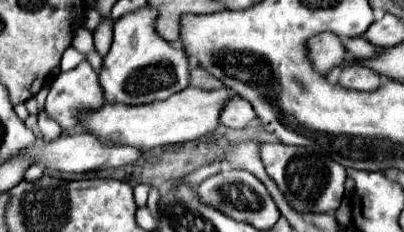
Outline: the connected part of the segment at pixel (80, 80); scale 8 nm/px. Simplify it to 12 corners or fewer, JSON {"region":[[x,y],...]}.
{"region":[[87,61],[59,73],[45,111],[65,131],[105,99]]}

